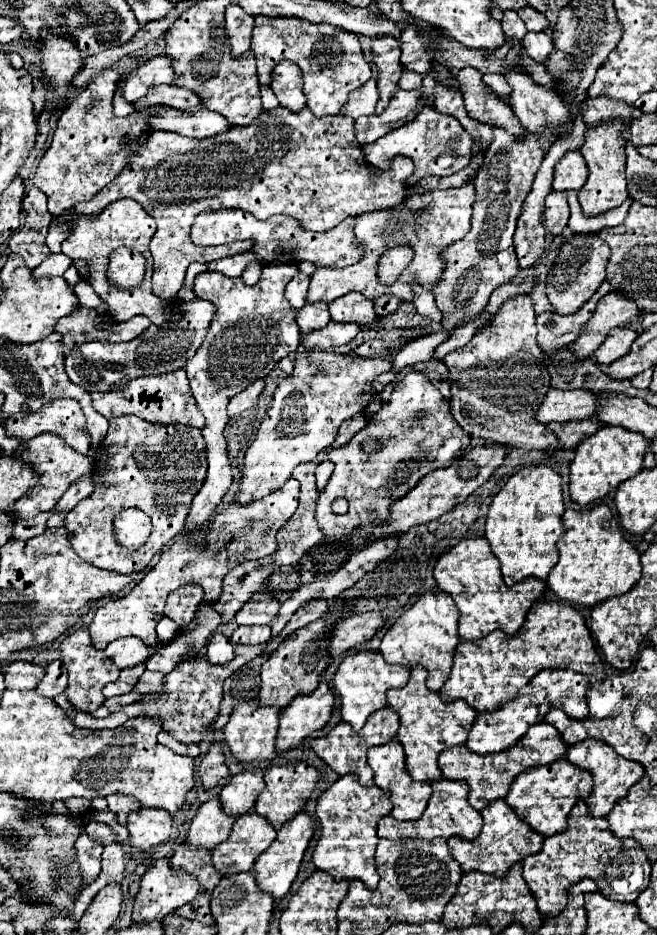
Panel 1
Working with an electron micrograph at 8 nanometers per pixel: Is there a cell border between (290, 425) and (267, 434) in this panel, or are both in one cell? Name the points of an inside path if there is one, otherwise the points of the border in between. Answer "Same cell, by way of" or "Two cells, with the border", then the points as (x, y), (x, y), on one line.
Same cell, by way of (280, 431)

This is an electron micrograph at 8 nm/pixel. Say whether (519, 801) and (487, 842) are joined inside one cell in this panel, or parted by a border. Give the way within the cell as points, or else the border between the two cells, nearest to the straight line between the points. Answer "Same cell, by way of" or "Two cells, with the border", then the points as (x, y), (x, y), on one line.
Two cells, with the border (505, 799), (505, 802), (513, 809), (513, 812), (517, 814), (519, 820), (528, 824), (535, 832), (544, 836), (544, 838)

